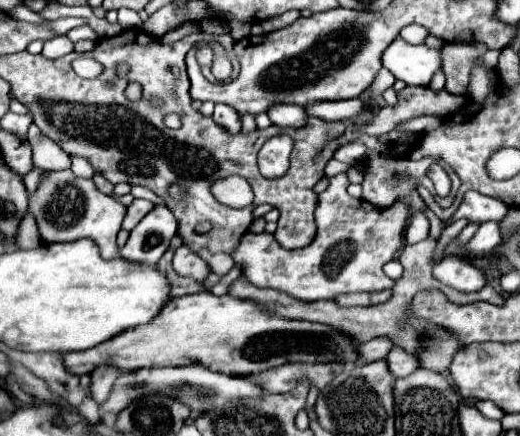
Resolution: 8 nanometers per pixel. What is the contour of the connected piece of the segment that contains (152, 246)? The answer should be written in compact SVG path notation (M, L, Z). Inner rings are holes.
M157 204L133 230L119 256L131 264L157 264L169 248L169 240L177 234L177 220L171 210Z

